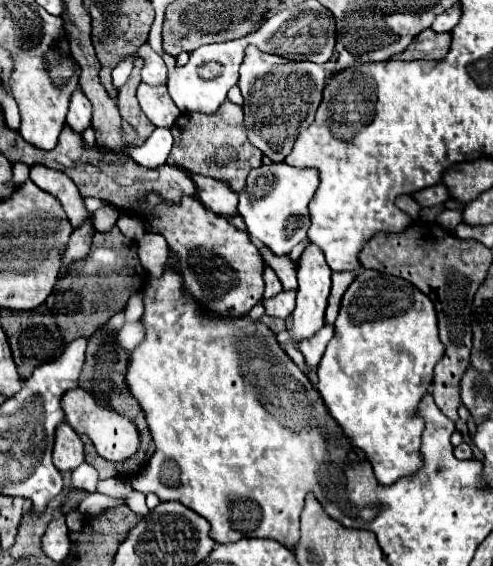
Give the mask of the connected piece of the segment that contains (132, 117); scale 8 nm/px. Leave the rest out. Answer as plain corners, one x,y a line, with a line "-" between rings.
137,59
135,65
133,65
133,71
127,79
127,83
119,89
119,99
117,99
117,105
119,105
119,113
121,117
135,129
135,133
141,137
141,139
147,139
149,133
153,133
155,125
147,119
147,115
141,111
139,107
139,101
137,101
137,87
139,87
139,71
143,67
143,59

